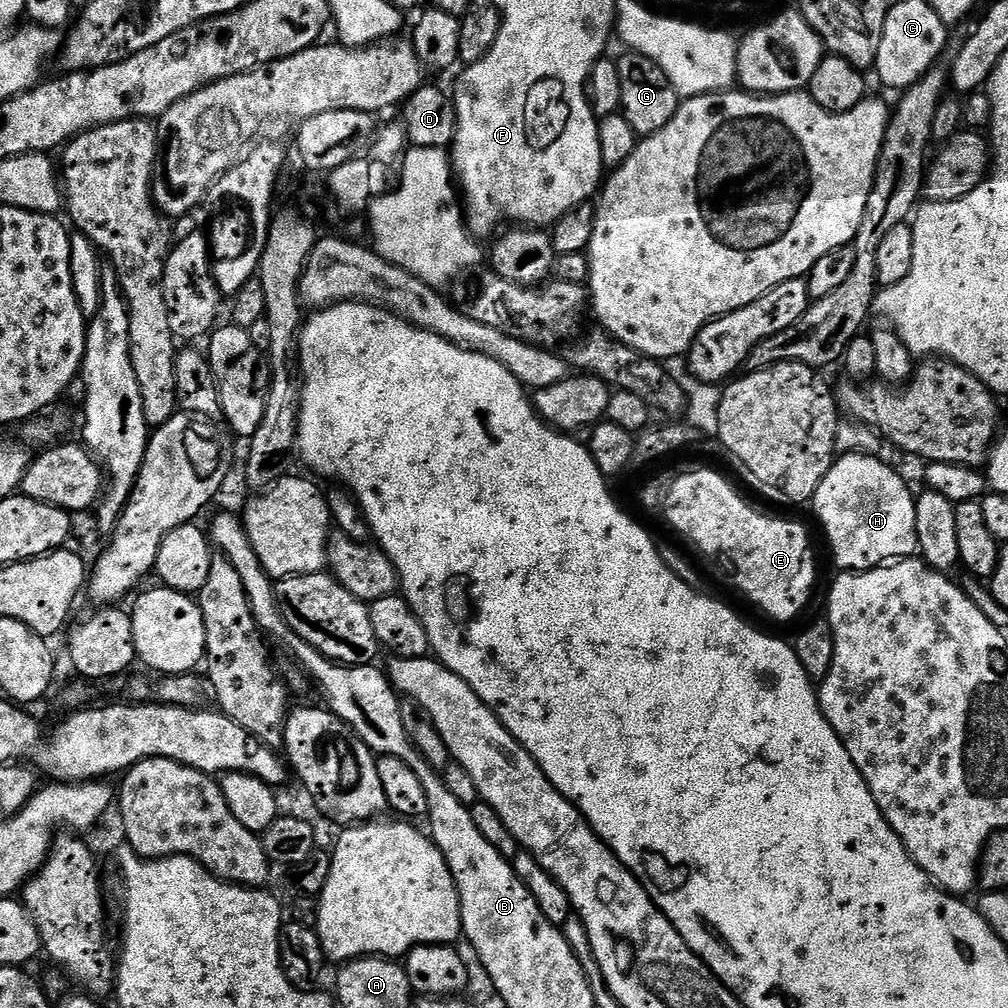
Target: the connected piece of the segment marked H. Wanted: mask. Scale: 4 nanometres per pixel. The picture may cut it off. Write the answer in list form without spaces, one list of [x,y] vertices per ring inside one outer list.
[[[848,452],[841,460],[840,457],[833,459],[830,470],[812,496],[810,508],[816,511],[828,535],[837,569],[869,572],[871,568],[917,555],[916,499],[907,482],[886,461],[864,452]]]

